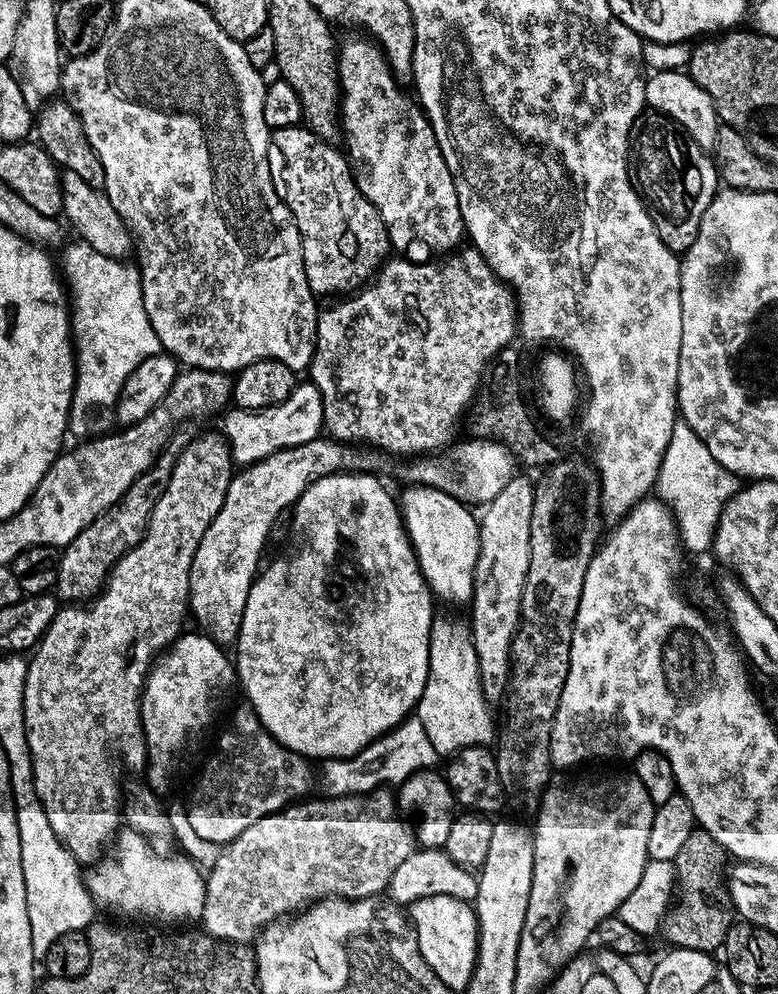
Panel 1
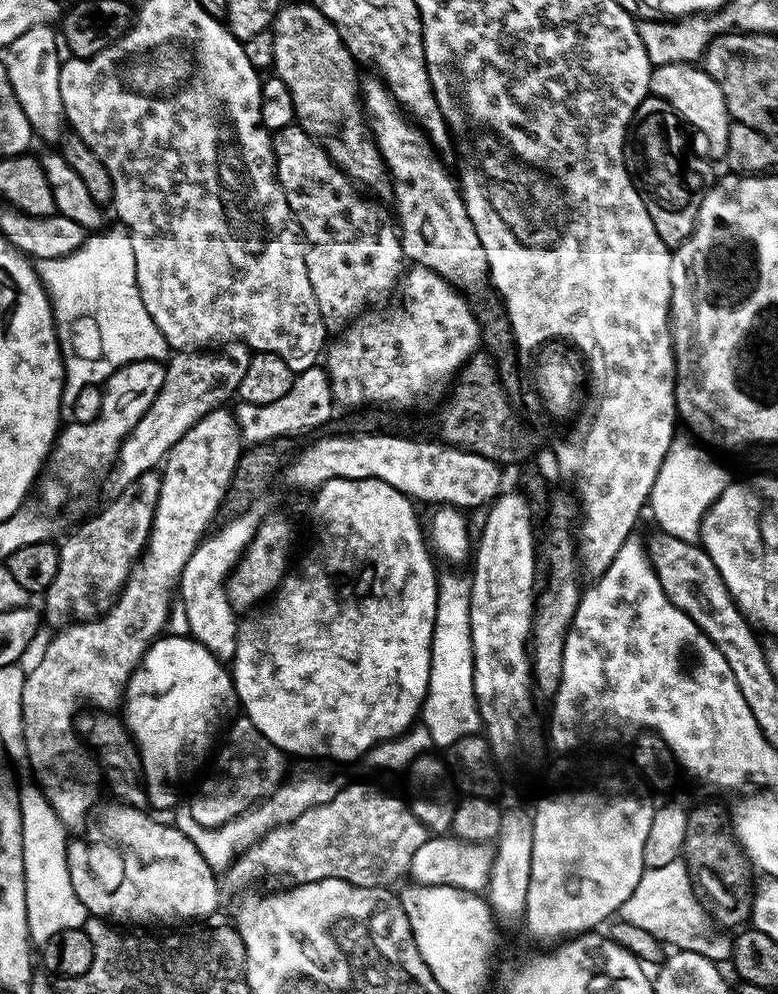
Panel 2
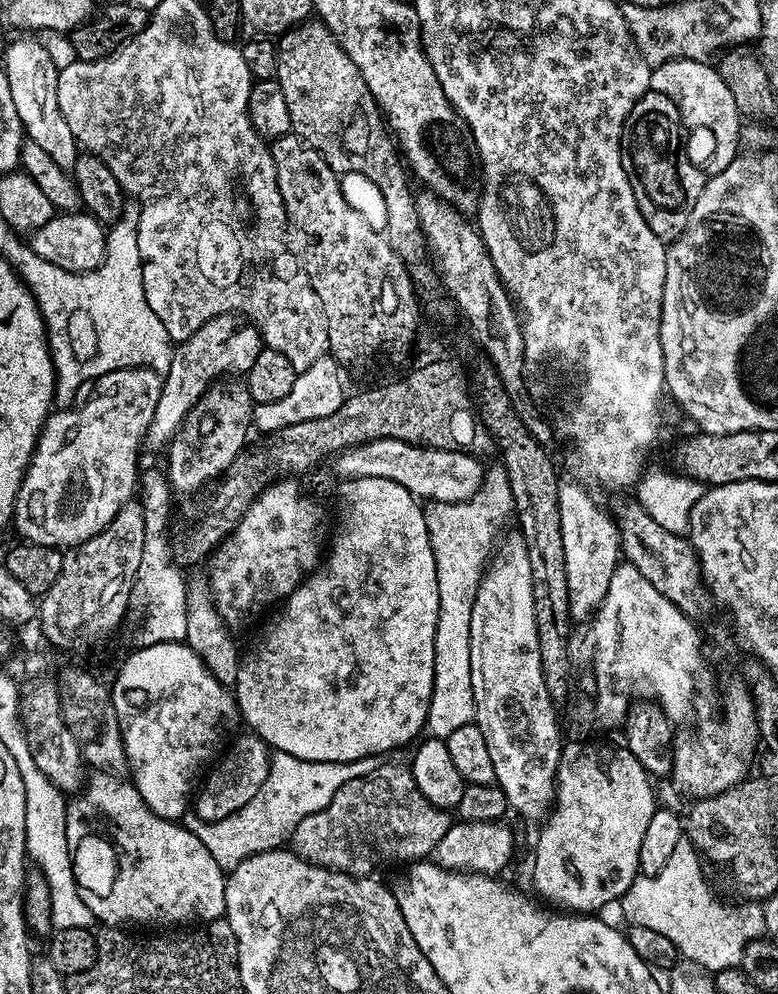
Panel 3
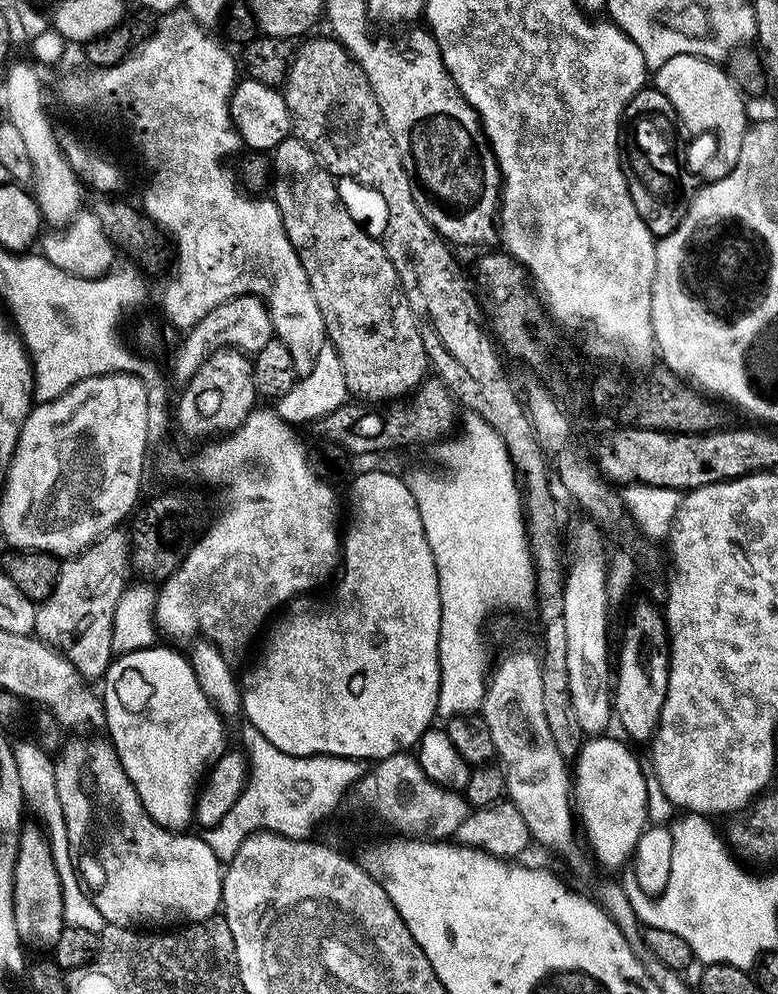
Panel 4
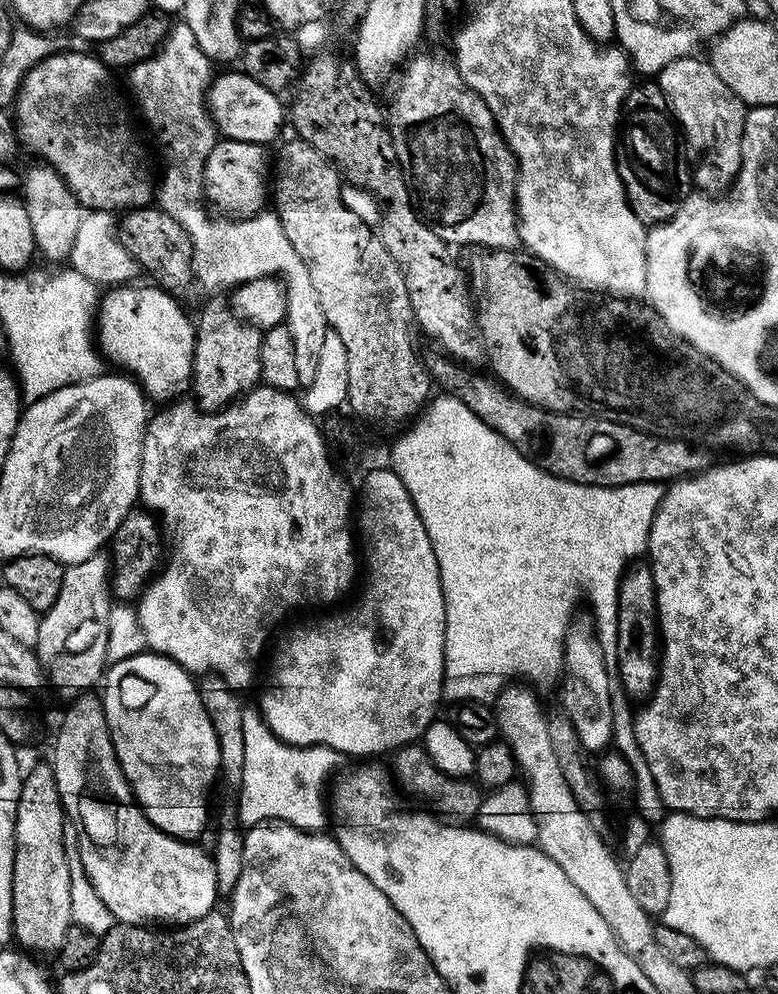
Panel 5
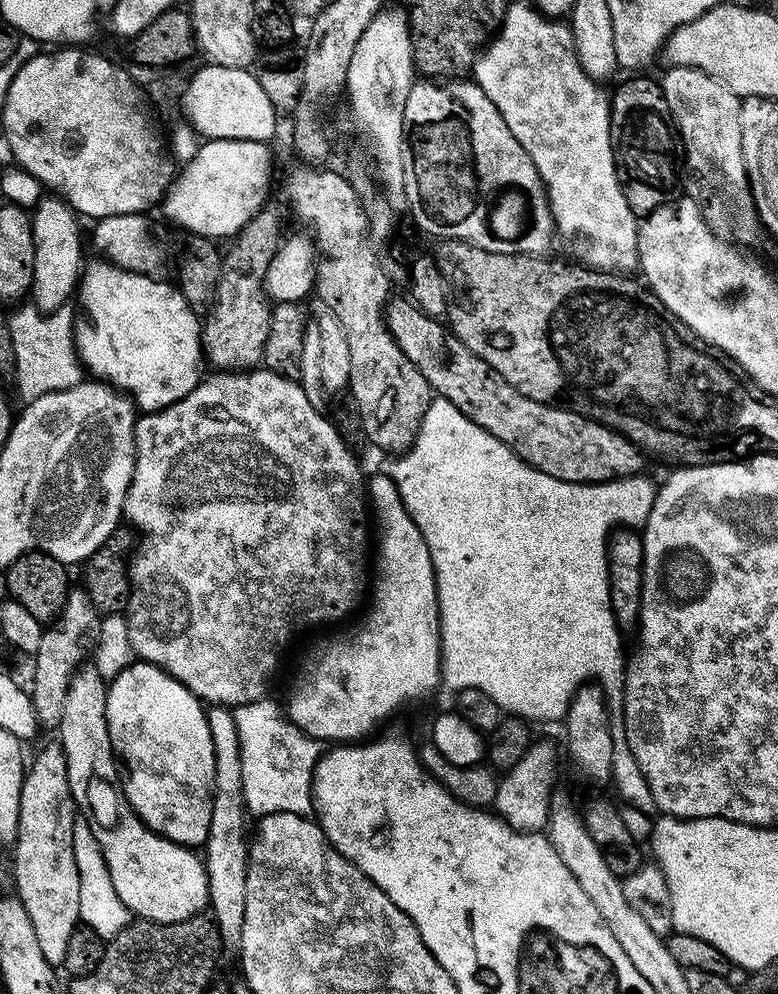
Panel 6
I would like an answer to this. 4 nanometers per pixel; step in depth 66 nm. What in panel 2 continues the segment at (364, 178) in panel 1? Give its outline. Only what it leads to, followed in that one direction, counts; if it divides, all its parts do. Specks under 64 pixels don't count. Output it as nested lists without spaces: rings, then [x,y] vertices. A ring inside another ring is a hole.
[[[365,79],[362,84],[362,107],[368,131],[388,168],[390,196],[396,199],[396,216],[400,219],[398,235],[405,257],[409,261],[412,259],[413,265],[438,273],[457,289],[473,294],[489,283],[488,263],[486,250],[482,250],[482,242],[478,242],[478,230],[474,230],[474,222],[470,222],[457,181],[453,173],[451,176],[432,157],[429,137],[388,93],[384,81],[371,79]]]

